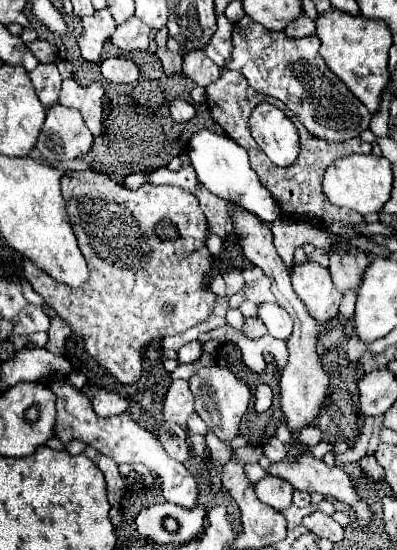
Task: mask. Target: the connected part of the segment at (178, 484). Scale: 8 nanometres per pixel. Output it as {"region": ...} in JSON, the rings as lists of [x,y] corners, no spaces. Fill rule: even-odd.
{"region":[[[60,377],[50,381],[50,387],[56,393],[56,409],[58,409],[56,435],[64,443],[72,441],[72,439],[82,439],[86,445],[94,447],[96,451],[112,457],[118,465],[122,465],[122,463],[142,463],[160,481],[162,495],[164,495],[164,499],[168,503],[174,503],[174,505],[180,505],[180,507],[188,507],[188,509],[196,507],[196,503],[198,503],[198,487],[196,487],[194,477],[190,475],[190,471],[182,463],[178,463],[172,457],[168,457],[164,447],[160,447],[160,441],[158,441],[156,435],[152,435],[146,429],[142,429],[126,413],[110,417],[110,419],[98,417],[94,413],[94,409],[92,409],[90,399],[82,391],[78,391],[76,387],[72,387],[66,381],[62,381]]]}

